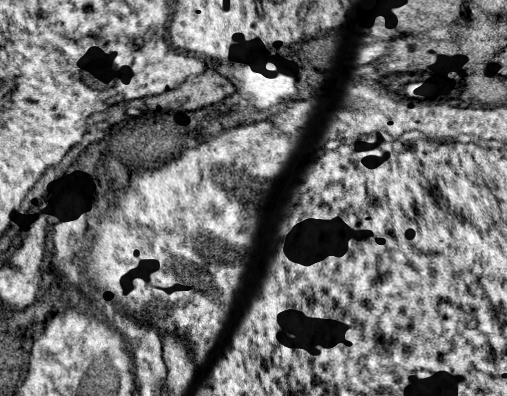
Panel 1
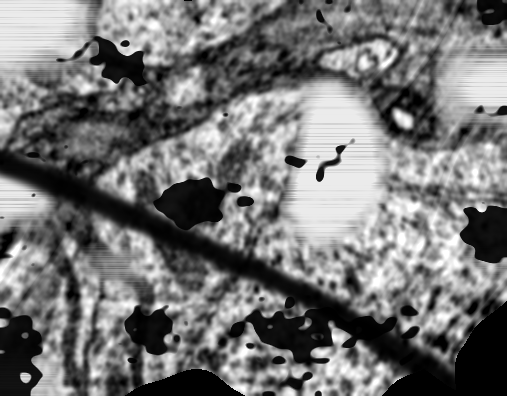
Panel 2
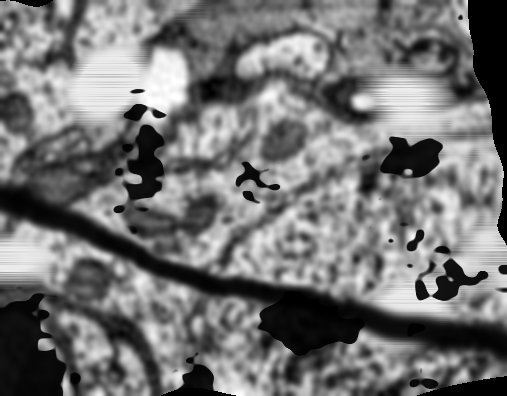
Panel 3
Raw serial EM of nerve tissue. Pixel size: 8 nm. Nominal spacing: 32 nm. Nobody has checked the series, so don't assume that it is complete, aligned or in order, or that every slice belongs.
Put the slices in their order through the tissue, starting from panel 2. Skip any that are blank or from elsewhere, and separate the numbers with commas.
2, 1, 3

